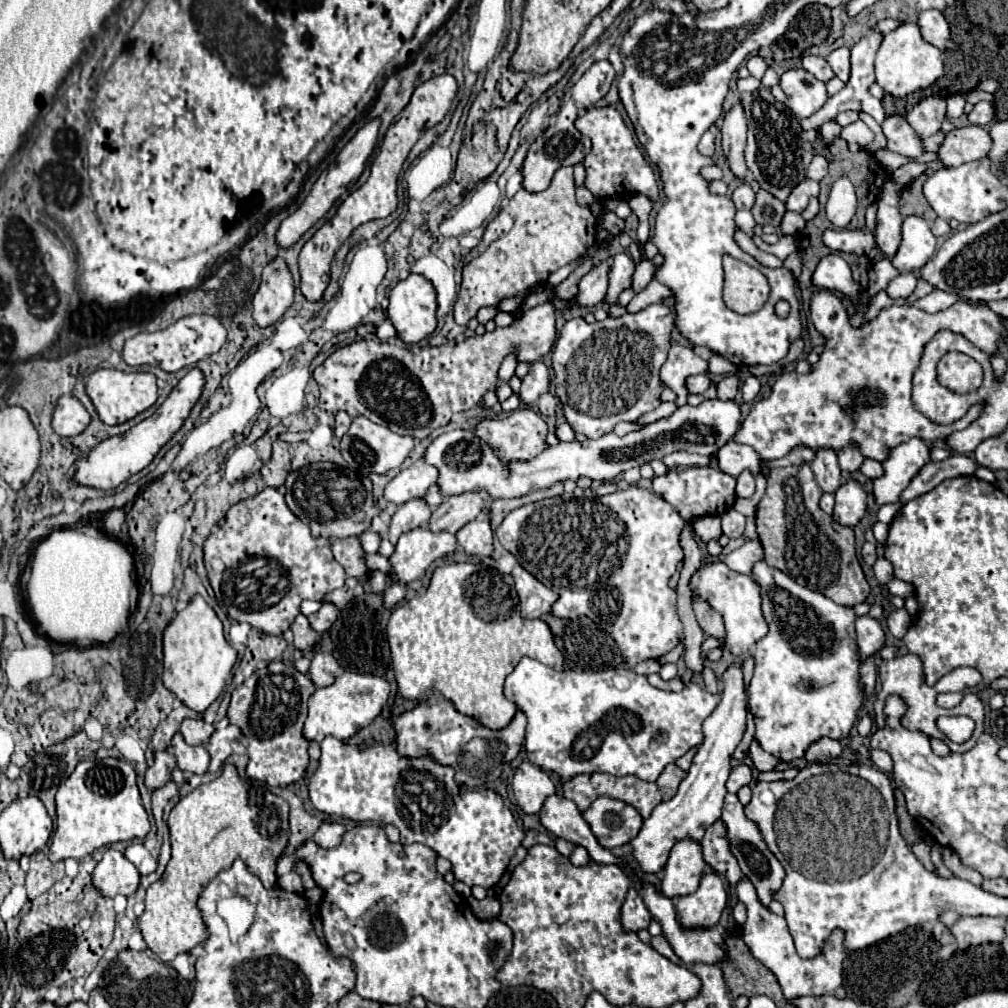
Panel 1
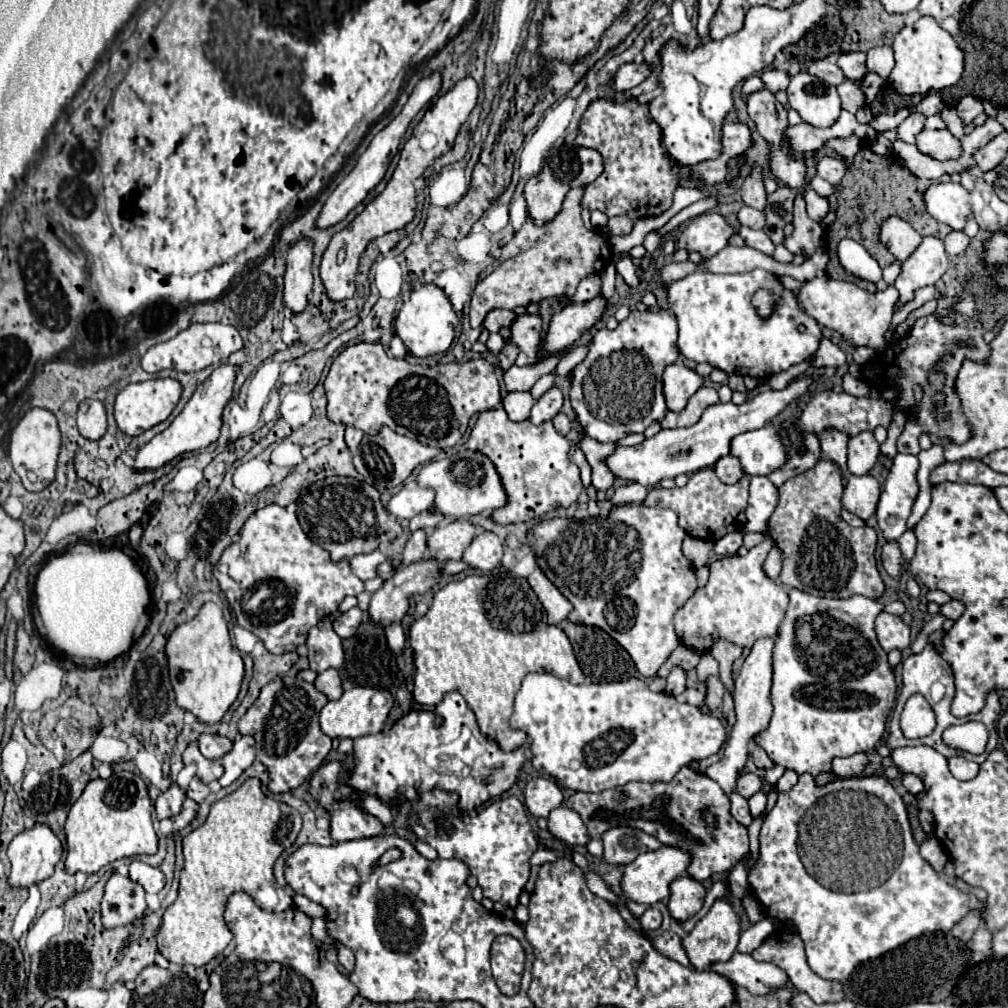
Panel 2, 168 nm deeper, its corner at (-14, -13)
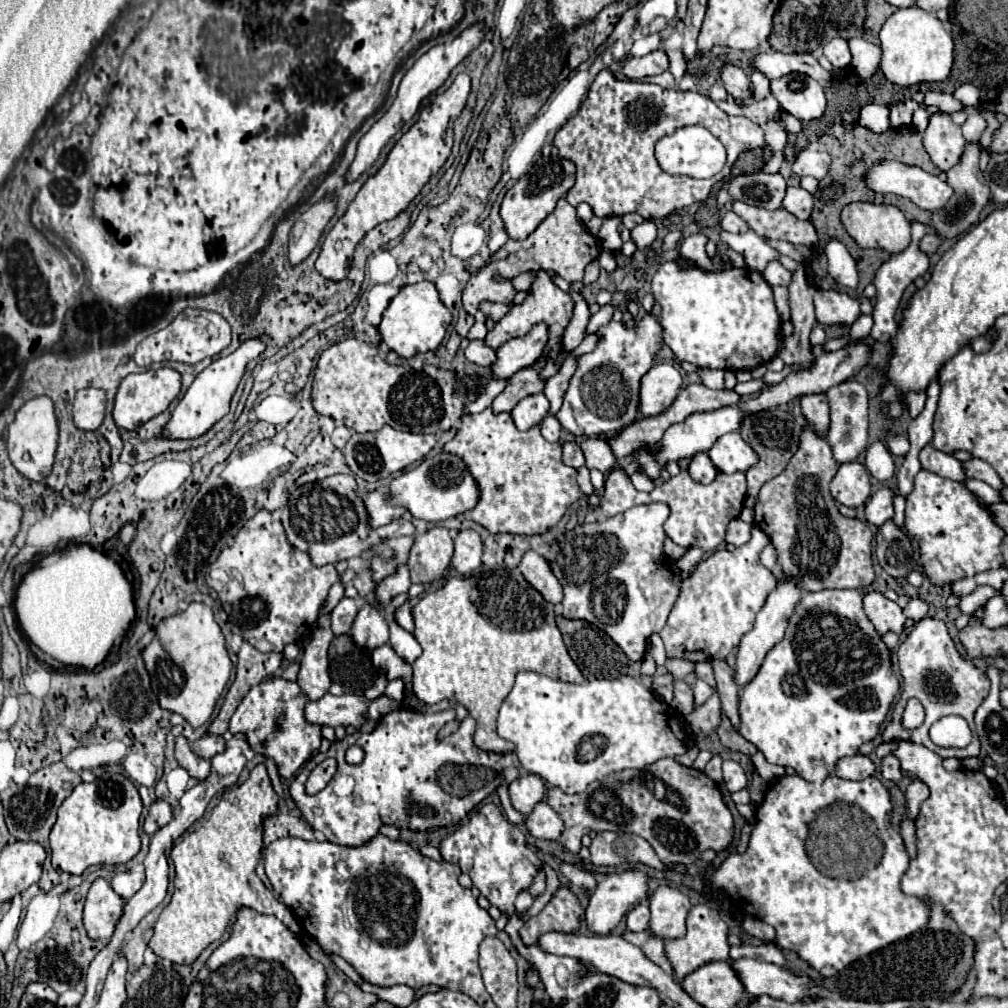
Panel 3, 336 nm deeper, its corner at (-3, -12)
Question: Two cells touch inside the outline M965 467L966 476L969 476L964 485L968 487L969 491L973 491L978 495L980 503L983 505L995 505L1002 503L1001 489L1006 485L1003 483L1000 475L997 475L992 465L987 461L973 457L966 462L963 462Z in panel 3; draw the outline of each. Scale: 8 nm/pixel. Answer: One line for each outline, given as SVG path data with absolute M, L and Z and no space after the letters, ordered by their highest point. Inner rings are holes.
M973 457L963 462L963 465L965 467L966 476L969 476L969 478L984 481L984 483L988 483L990 487L998 491L1006 487L1000 475L997 475L995 469L993 469L992 465L989 465L987 461Z
M968 478L964 481L964 485L968 487L969 491L973 491L973 493L978 495L978 499L980 499L980 503L983 503L983 505L995 505L996 503L1003 502L1000 491L990 487L990 485L984 483L984 481Z

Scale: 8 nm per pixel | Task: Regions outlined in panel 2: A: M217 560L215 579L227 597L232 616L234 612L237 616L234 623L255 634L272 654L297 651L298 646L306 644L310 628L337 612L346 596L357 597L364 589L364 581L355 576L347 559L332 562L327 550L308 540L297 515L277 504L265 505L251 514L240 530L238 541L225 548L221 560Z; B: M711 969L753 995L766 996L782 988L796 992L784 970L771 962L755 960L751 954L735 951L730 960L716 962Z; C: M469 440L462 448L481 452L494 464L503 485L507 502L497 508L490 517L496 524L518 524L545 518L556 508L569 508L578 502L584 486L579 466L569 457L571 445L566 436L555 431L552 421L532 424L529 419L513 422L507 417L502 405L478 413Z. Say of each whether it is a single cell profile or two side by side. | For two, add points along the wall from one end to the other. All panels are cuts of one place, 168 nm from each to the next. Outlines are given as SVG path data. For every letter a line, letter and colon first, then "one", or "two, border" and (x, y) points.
A: one
B: one
C: one

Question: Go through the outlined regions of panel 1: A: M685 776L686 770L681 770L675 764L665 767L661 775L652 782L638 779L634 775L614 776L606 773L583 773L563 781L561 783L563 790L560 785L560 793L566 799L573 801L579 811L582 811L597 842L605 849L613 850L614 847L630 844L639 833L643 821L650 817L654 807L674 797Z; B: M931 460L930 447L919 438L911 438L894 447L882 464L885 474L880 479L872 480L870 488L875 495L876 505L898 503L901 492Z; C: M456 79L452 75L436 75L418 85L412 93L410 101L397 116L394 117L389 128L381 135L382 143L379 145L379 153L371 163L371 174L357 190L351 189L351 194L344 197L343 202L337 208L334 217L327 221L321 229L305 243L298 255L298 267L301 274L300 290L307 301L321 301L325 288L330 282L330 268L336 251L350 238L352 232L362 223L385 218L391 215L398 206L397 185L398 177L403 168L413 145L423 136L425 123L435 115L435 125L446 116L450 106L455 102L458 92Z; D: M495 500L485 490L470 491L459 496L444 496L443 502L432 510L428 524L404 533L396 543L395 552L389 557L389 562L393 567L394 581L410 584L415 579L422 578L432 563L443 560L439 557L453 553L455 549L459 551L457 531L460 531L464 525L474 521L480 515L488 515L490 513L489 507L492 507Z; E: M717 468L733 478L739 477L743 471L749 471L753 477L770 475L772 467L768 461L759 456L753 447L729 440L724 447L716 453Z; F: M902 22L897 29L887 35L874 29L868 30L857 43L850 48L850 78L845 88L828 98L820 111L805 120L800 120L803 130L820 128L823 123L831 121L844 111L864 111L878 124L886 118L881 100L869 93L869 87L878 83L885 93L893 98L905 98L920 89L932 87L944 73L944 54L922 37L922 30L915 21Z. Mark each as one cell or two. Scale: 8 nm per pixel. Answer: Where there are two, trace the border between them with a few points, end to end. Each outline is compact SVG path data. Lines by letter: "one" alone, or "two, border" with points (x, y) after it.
A: two, border (582, 812), (597, 796), (604, 795), (628, 802), (644, 819)
B: one
C: one
D: two, border (428, 524), (433, 530), (445, 529), (455, 534)
E: one
F: two, border (884, 35), (873, 60), (873, 74), (876, 82)

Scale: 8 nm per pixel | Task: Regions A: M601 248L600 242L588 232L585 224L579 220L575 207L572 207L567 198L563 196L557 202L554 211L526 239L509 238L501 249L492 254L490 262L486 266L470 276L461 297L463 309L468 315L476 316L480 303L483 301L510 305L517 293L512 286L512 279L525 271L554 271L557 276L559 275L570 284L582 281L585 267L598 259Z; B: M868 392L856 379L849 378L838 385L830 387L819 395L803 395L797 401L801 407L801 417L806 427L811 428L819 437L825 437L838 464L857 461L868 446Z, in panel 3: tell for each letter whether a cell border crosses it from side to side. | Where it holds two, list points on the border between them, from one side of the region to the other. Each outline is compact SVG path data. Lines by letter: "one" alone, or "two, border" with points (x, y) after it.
A: one
B: two, border (825, 394), (829, 406), (829, 423), (825, 436)

